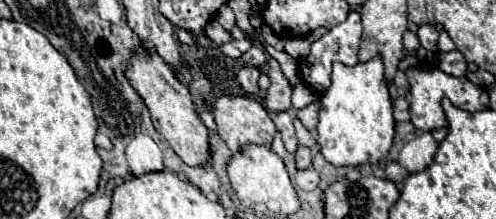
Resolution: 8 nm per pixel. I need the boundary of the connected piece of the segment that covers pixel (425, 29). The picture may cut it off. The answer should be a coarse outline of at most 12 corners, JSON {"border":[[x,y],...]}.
{"border":[[418,25],[416,35],[424,49],[436,51],[434,25]]}

